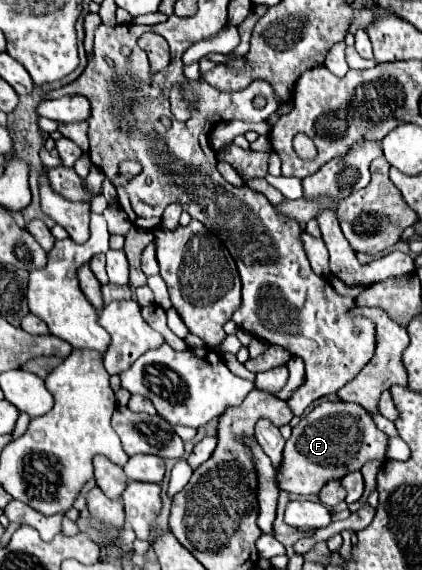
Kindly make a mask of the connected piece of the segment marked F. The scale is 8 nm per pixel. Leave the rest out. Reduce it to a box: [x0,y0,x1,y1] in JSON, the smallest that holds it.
[278,402,388,494]

